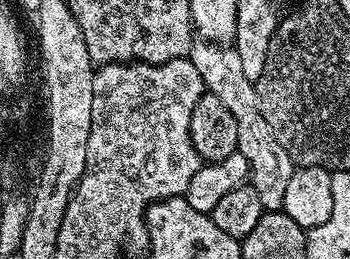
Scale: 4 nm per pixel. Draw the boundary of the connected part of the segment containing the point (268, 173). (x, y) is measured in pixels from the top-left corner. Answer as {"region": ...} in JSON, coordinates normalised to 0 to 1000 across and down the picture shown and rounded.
{"region":[[[583,154],[560,158],[534,220],[569,278],[583,344],[626,375],[626,394],[671,452],[677,583],[711,633],[711,714],[737,745],[740,780],[763,819],[803,807],[809,753],[846,645],[740,432],[731,320],[700,278],[700,228],[674,181]]]}

